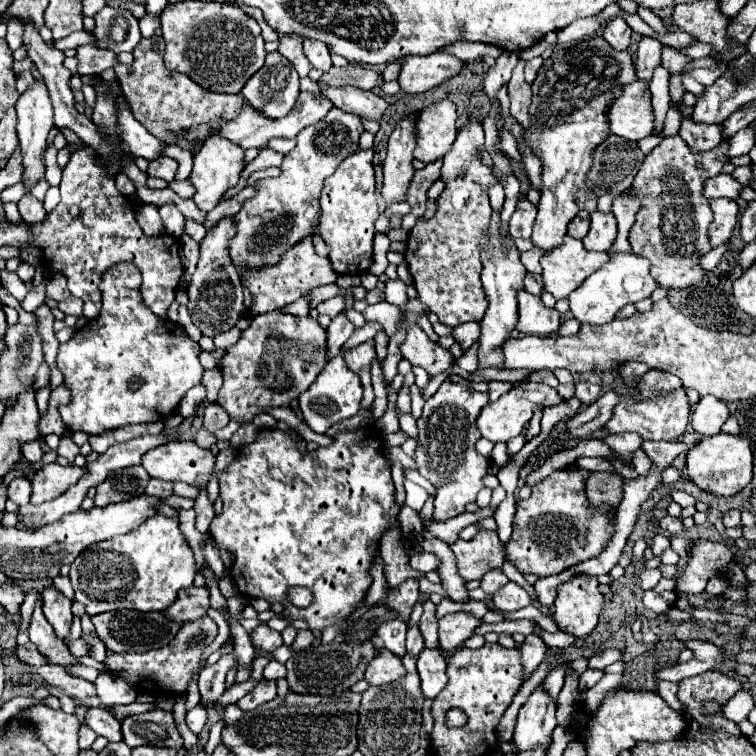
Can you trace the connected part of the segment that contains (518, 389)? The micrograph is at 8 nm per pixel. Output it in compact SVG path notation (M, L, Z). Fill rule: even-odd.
M520 381L520 383L514 383L514 387L510 391L506 391L498 401L494 403L488 403L484 407L484 411L480 411L478 415L478 429L482 433L482 437L498 443L498 441L510 441L512 437L520 435L528 421L532 419L534 411L540 409L540 407L554 407L554 405L560 405L564 403L564 399L560 397L560 393L548 385L540 385L540 383L532 383L532 381Z

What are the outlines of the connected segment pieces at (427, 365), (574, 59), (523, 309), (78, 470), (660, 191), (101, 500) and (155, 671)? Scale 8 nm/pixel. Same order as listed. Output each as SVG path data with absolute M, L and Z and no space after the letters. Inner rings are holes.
M418 325L408 329L406 341L400 345L400 349L404 359L408 359L414 367L422 367L430 377L456 367L456 357L438 343L432 343Z
M592 37L572 47L558 49L540 67L534 83L530 85L530 125L522 127L522 143L528 145L542 163L540 203L532 233L532 243L540 249L548 251L560 245L568 223L578 215L578 211L596 211L598 197L586 185L592 155L594 149L610 135L608 109L620 91L634 81L636 67L630 53L612 51L602 37Z
M524 289L518 291L518 325L516 329L526 335L548 337L560 327L560 313L546 307L538 295L532 295Z
M58 463L44 465L32 477L32 503L44 503L56 499L56 495L62 495L64 491L68 491L68 487L74 487L86 473L88 473L86 465L84 467L76 465L64 467Z
M680 135L664 137L662 143L644 157L632 187L624 191L640 201L636 221L628 237L632 251L650 261L650 275L664 289L686 289L708 277L708 271L700 267L700 259L712 249L708 239L712 209L702 189L706 179L720 175L722 167L728 163L726 151L728 141L722 141L712 151L694 153Z
M140 465L112 471L100 485L96 485L94 503L98 507L106 507L110 503L134 499L136 495L144 493L148 479L150 479L148 473Z
M204 615L196 621L184 621L184 627L180 627L180 635L172 639L172 643L152 649L146 653L112 653L106 657L104 665L106 669L122 677L128 685L132 685L138 693L150 693L150 695L184 695L190 687L192 677L200 671L200 661L204 649L216 639L218 625L212 617Z

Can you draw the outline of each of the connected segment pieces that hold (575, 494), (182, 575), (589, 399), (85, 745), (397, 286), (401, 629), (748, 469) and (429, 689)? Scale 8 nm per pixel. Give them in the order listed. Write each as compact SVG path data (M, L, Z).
M554 471L550 477L534 485L532 495L526 501L516 505L514 531L506 543L506 557L520 573L534 573L538 577L556 575L604 549L612 535L614 511L604 511L604 507L596 511L590 507L584 495L586 477L586 471Z
M154 515L140 527L116 539L94 543L84 549L70 565L70 581L76 601L86 607L88 615L116 609L164 611L176 599L178 591L194 583L194 555L188 547L178 519Z
M576 383L576 393L574 393L584 405L594 403L600 397L600 385L592 383Z
M82 725L82 727L80 727L80 741L78 741L78 745L80 745L82 749L90 749L96 737L98 737L98 735L96 735L88 725Z
M400 279L388 281L388 283L384 285L384 293L386 293L386 301L388 301L388 303L400 305L402 311L406 313L406 301L408 301L408 295L406 295L406 283L404 283L404 281L400 281Z
M394 619L394 621L386 621L386 623L378 625L376 635L380 637L380 643L386 649L390 649L394 655L402 657L406 653L406 647L404 647L406 629L408 629L408 625L402 619Z
M718 433L704 437L694 449L688 451L688 479L704 493L714 497L732 497L742 491L752 479L752 449L748 439L738 435Z
M424 647L422 653L418 655L418 673L420 673L424 697L434 699L446 687L446 681L448 681L442 651Z

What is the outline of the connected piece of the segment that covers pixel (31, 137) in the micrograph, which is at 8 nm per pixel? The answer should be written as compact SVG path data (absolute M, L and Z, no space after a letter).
M36 81L28 91L20 95L16 101L16 113L18 113L18 139L20 139L20 153L22 153L22 183L26 187L26 195L32 193L32 187L44 177L46 173L46 163L44 163L44 153L48 147L48 131L54 125L54 115L52 115L52 103L46 91L46 85Z

